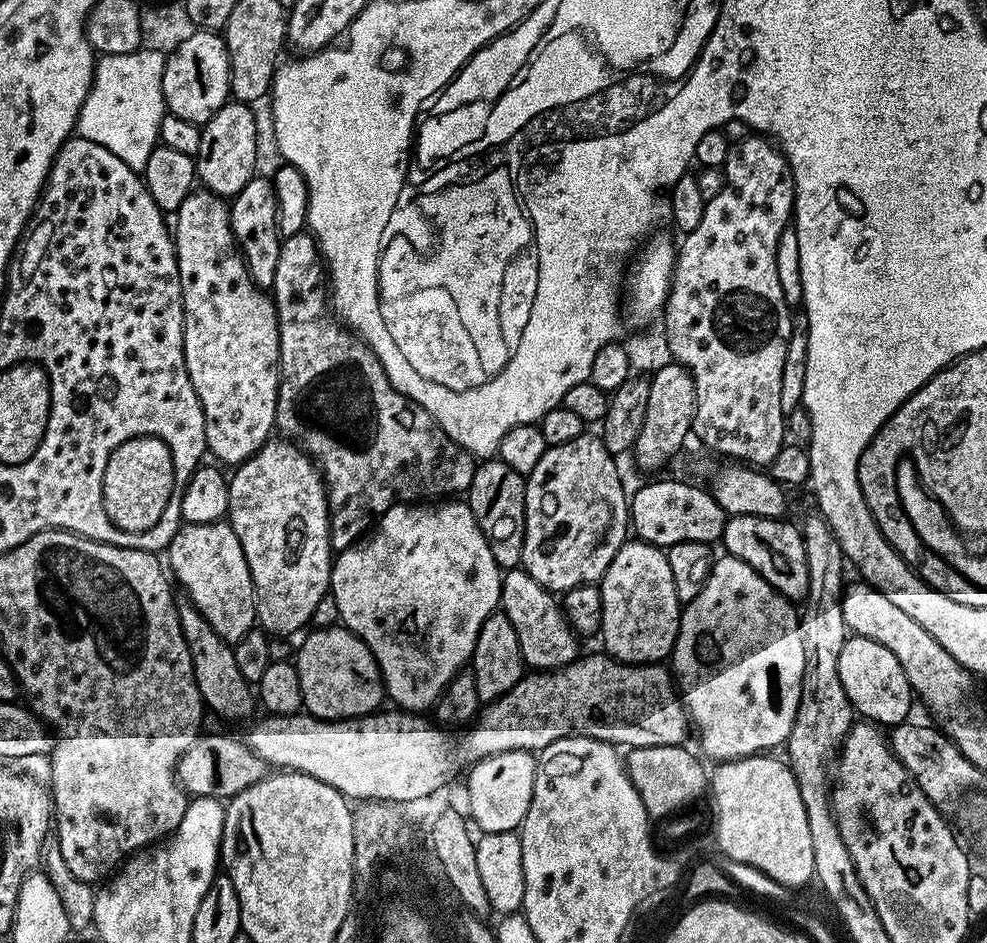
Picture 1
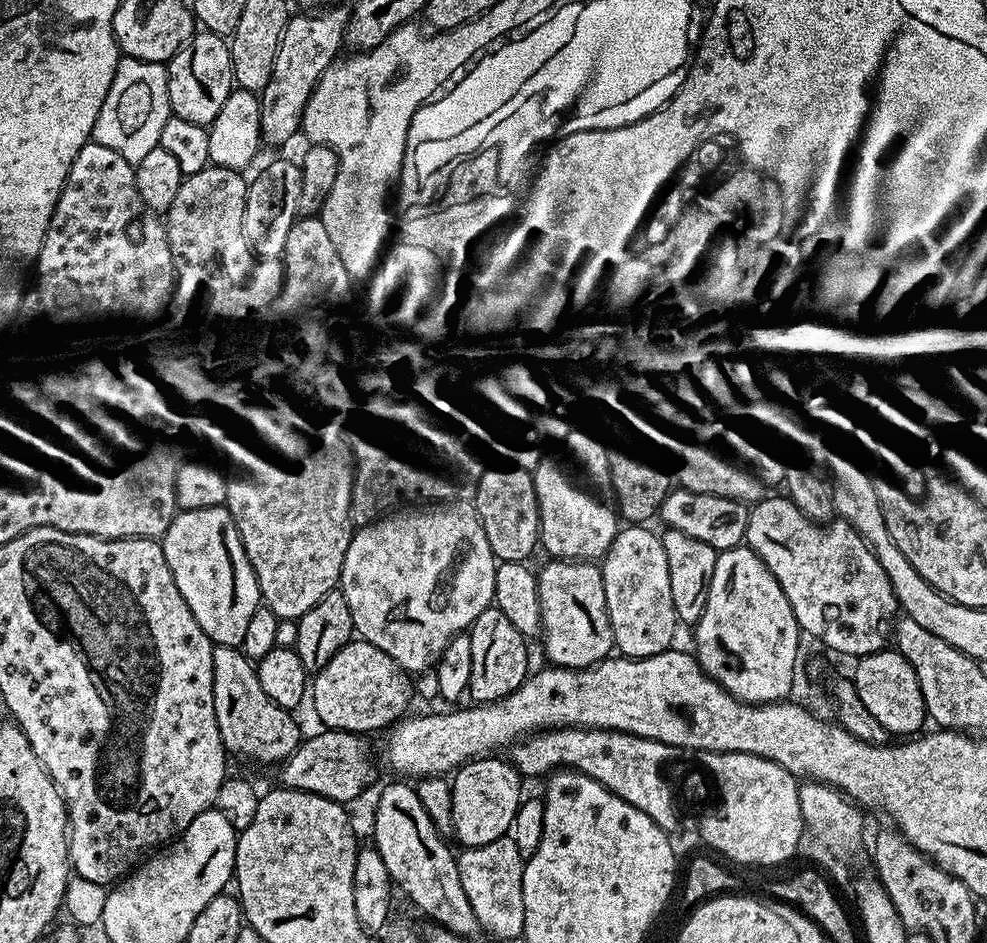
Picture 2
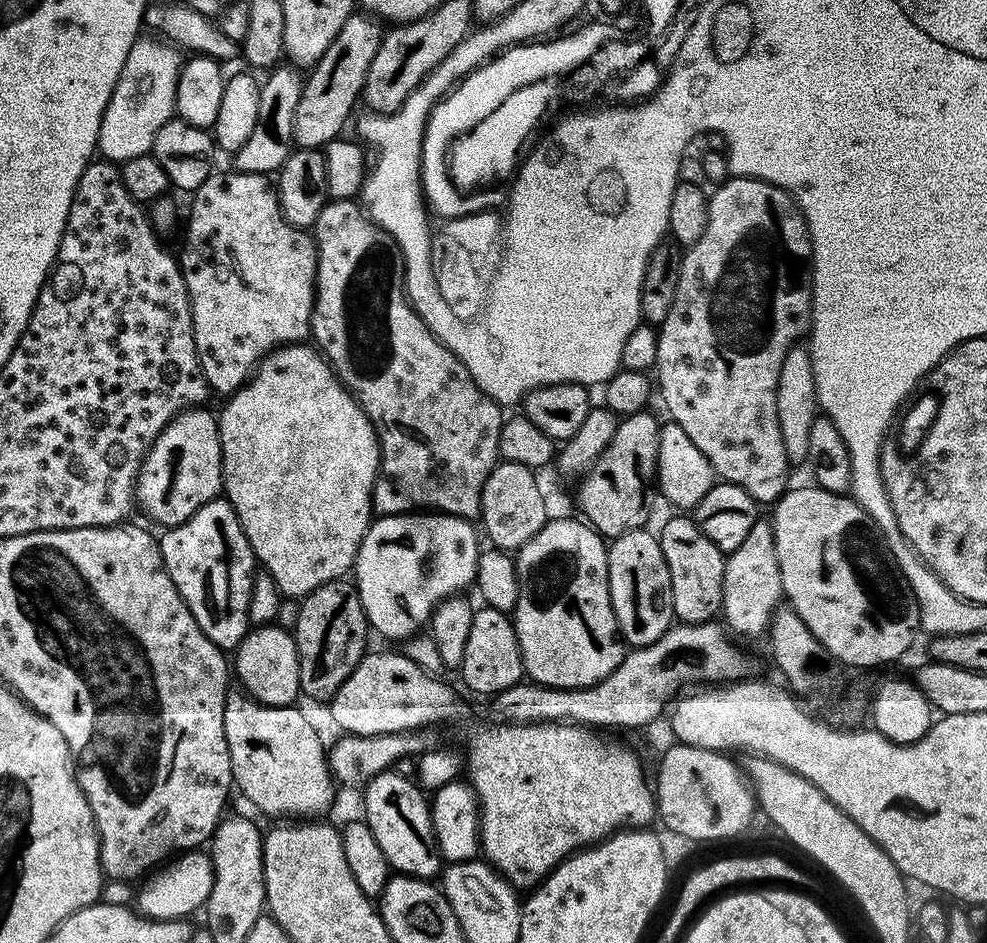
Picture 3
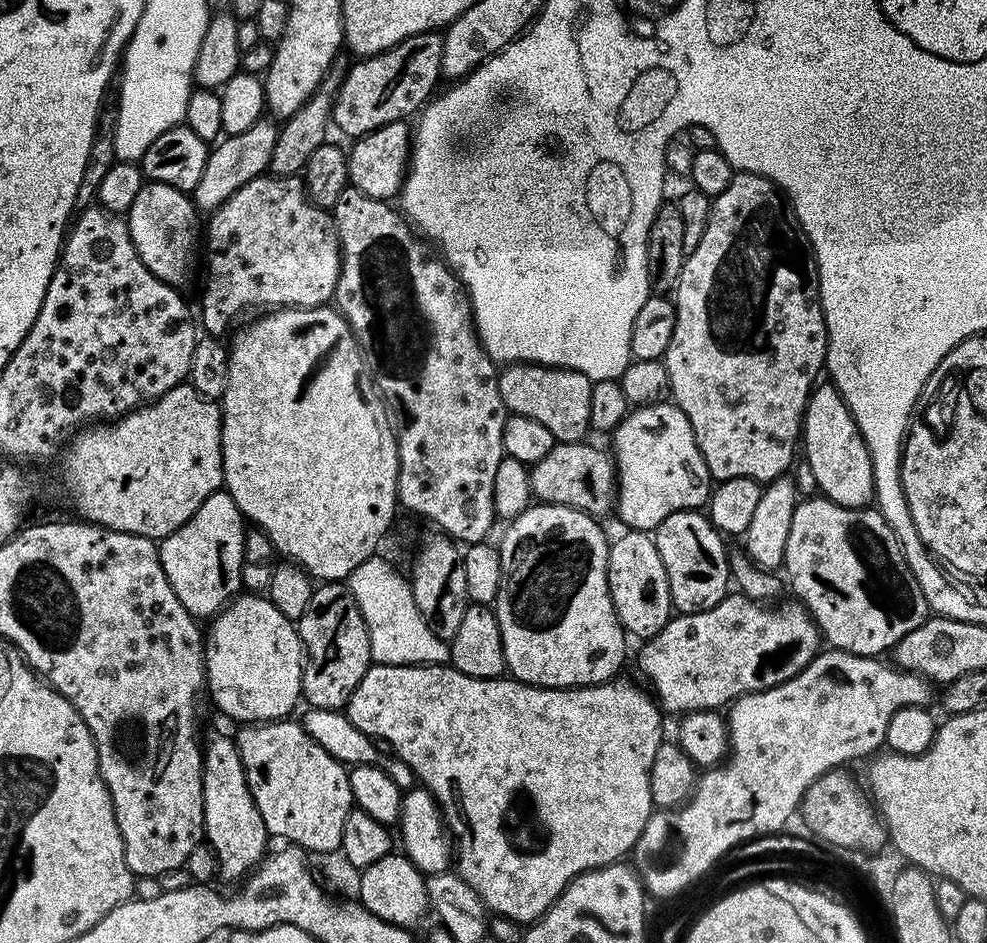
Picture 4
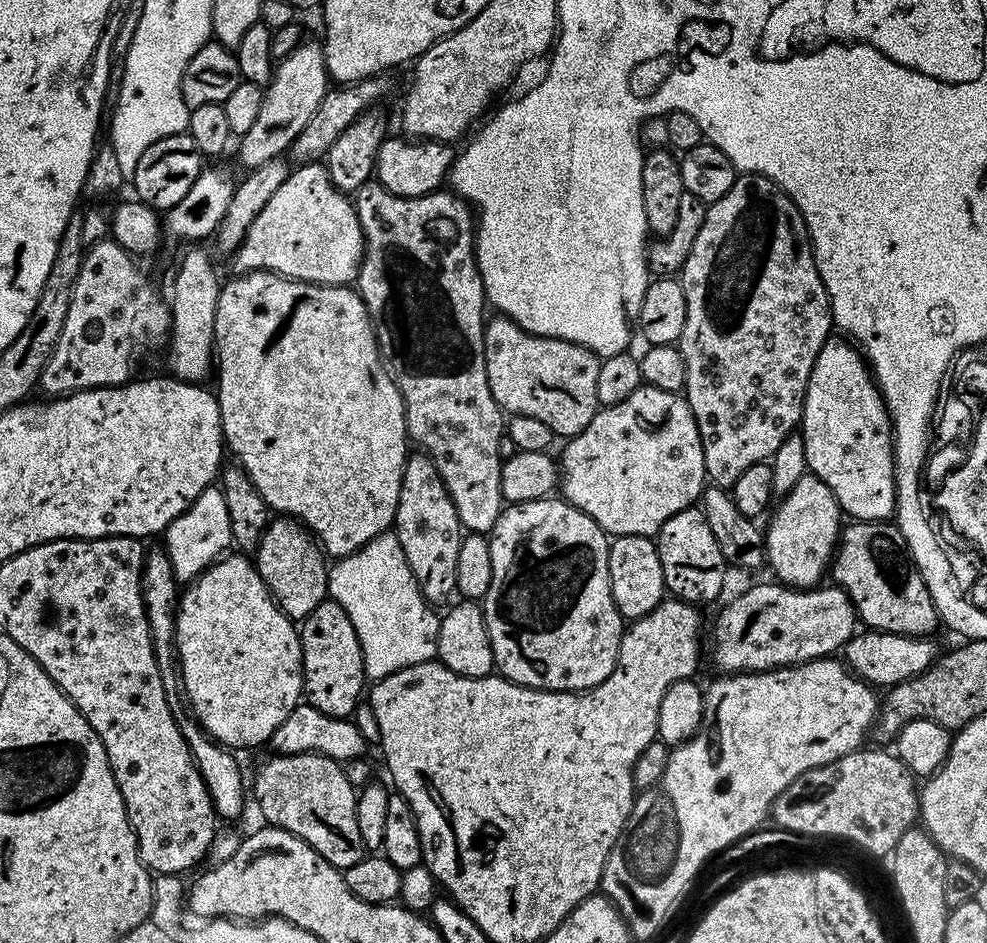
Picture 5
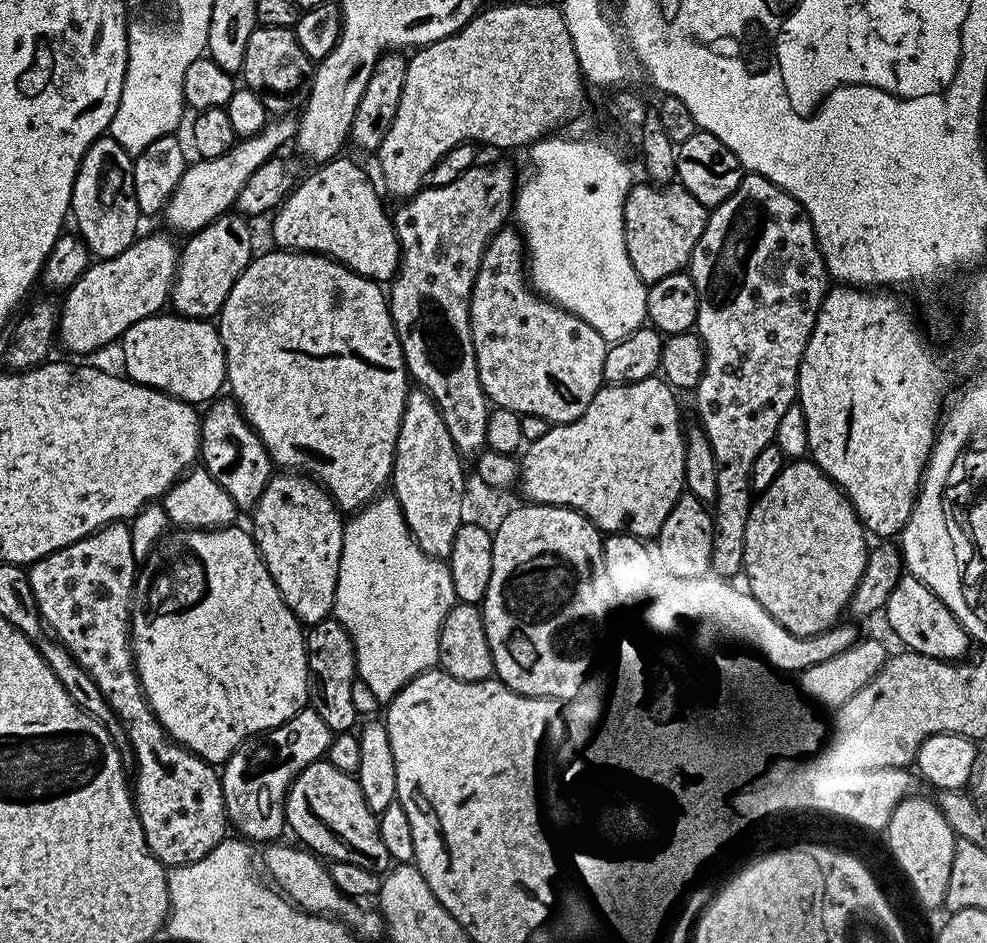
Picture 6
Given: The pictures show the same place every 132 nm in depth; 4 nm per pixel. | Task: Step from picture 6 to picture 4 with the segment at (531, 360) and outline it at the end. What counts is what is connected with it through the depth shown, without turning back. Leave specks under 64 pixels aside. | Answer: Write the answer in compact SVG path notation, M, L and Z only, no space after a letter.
M509 364L499 373L502 402L514 416L534 418L554 434L554 438L562 444L578 444L590 432L590 390L593 381L586 374L575 372L569 368L547 368L545 364Z

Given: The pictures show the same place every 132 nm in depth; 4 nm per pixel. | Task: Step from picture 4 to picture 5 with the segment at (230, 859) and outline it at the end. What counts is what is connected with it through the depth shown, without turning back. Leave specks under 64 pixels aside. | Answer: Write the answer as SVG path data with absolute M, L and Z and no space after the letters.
M149 547L145 551L140 585L146 622L150 626L150 638L154 646L154 658L158 662L158 674L162 678L162 690L166 690L166 702L170 706L170 714L174 714L174 722L178 722L178 730L182 730L182 738L186 738L186 746L204 780L217 817L221 821L236 820L244 812L244 772L240 769L239 762L232 757L235 755L204 731L204 727L196 720L196 715L191 710L188 697L184 694L184 684L180 680L180 659L175 646L178 581L174 574L174 566L170 562L170 554L164 547Z

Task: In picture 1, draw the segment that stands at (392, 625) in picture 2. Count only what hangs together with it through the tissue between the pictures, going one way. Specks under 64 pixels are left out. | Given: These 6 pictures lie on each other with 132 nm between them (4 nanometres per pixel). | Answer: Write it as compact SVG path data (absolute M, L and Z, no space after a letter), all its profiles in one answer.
M413 502L410 504L395 504L390 510L381 514L374 527L363 538L352 544L345 552L339 553L332 561L332 583L330 594L334 602L338 602L339 623L359 636L360 640L376 659L380 667L380 675L384 681L386 696L393 700L395 707L417 714L423 713L423 708L431 709L437 698L444 693L446 685L456 677L471 661L472 651L476 648L478 634L482 630L482 622L497 611L500 603L500 582L502 569L494 562L494 554L490 554L490 546L474 518L474 514L468 509L467 503L452 504L456 502Z

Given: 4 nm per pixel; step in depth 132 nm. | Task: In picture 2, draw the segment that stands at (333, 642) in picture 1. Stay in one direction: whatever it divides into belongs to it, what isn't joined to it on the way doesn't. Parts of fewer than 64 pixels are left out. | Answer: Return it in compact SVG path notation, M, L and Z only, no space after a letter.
M353 638L346 646L342 646L342 650L338 650L338 654L334 654L334 658L330 658L330 662L326 662L326 666L322 666L320 672L311 677L310 704L312 700L312 708L316 711L317 718L324 723L321 725L325 729L369 734L368 732L376 732L379 728L387 729L409 711L407 708L412 700L412 684L408 680L411 680L409 673L400 668L398 662L390 658L390 654L378 650L378 646L370 642Z

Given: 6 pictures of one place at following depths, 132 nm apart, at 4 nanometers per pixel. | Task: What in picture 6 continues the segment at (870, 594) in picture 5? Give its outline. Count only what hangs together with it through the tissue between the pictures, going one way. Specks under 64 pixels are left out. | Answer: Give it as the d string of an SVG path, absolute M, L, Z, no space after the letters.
M901 575L894 594L890 594L888 599L887 612L888 624L896 631L905 649L953 662L959 662L969 655L970 637L966 629L955 614L916 576Z

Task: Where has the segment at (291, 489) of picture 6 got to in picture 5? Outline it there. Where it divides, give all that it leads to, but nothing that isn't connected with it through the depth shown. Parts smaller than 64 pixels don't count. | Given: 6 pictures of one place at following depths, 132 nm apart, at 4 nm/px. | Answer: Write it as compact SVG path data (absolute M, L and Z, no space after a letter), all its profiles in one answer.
M276 518L256 547L254 563L276 605L294 622L303 622L328 595L329 561L315 536L298 520Z

